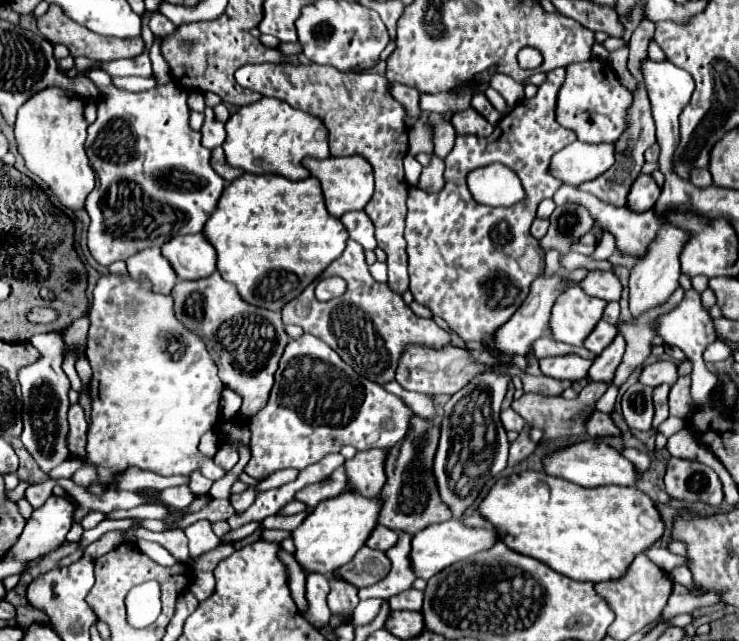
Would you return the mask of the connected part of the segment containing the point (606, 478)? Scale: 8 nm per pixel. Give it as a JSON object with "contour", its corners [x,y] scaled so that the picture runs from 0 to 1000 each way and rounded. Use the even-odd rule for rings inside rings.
{"contour":[[[813,685],[805,688],[786,688],[773,697],[756,700],[735,716],[735,729],[740,741],[751,741],[775,754],[783,754],[789,760],[811,760],[811,757],[859,757],[862,735],[859,725],[846,716],[835,700],[819,694]]]}

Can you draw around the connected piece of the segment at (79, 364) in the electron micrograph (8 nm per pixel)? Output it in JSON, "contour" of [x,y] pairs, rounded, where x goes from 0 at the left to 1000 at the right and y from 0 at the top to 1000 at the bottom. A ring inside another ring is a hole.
{"contour":[[[107,559],[103,565],[103,579],[108,588],[108,591],[119,599],[123,594],[124,588],[124,574],[120,568],[120,563],[118,559]]]}

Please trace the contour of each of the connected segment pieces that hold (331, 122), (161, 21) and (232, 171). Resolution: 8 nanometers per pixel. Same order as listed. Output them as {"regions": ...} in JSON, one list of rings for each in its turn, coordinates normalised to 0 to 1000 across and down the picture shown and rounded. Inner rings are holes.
{"regions":[[[[329,101],[321,114],[318,123],[326,136],[332,139],[342,139],[356,145],[359,151],[375,151],[386,161],[391,161],[399,170],[407,170],[413,176],[421,176],[426,183],[432,183],[440,198],[445,201],[445,229],[448,229],[448,242],[459,245],[459,242],[491,242],[507,267],[507,301],[502,307],[502,314],[494,320],[494,332],[499,335],[499,342],[507,351],[507,373],[513,379],[513,385],[524,395],[524,417],[526,417],[526,445],[529,451],[535,451],[537,457],[545,457],[548,451],[553,451],[553,429],[551,429],[551,379],[545,370],[545,339],[551,335],[551,323],[548,323],[548,310],[551,310],[551,285],[548,285],[548,273],[545,273],[545,245],[551,242],[551,198],[545,192],[545,167],[529,151],[529,145],[524,142],[524,123],[507,114],[464,114],[451,108],[448,101]]],[[[207,17],[204,20],[204,48],[207,48],[207,55],[212,55],[212,58],[221,61],[231,48],[237,48],[237,39],[223,23],[218,23],[215,17]]],[[[294,229],[294,232],[288,232],[288,245],[286,245],[286,257],[288,257],[288,264],[307,282],[307,285],[313,285],[315,279],[321,279],[321,276],[326,276],[332,267],[329,264],[318,264],[318,261],[313,261],[307,251],[304,251],[304,239],[302,239],[302,232],[299,229]]]]}

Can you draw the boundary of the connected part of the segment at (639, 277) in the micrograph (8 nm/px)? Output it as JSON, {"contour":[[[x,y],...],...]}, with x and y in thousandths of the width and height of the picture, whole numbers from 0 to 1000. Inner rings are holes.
{"contour":[[[900,351],[892,360],[892,367],[886,370],[886,376],[878,382],[876,398],[862,407],[862,413],[851,432],[851,482],[854,482],[857,495],[865,495],[867,488],[873,488],[878,482],[903,473],[905,463],[911,460],[911,454],[919,448],[919,429],[922,429],[919,395],[922,395],[927,376],[930,376],[930,363],[924,363],[924,357]]]}

